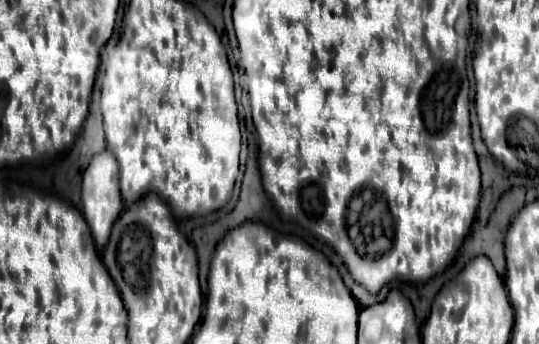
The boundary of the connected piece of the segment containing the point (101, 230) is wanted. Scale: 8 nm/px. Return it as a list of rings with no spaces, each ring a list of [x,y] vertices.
[[[109,150],[99,152],[97,156],[93,156],[93,160],[89,162],[85,174],[83,174],[83,186],[81,186],[81,204],[83,204],[83,216],[93,232],[95,244],[99,248],[105,246],[105,242],[109,240],[109,230],[117,218],[117,214],[121,214],[123,210],[123,200],[121,200],[121,192],[119,192],[119,174],[117,174],[117,160],[113,158],[113,154],[109,154]]]

